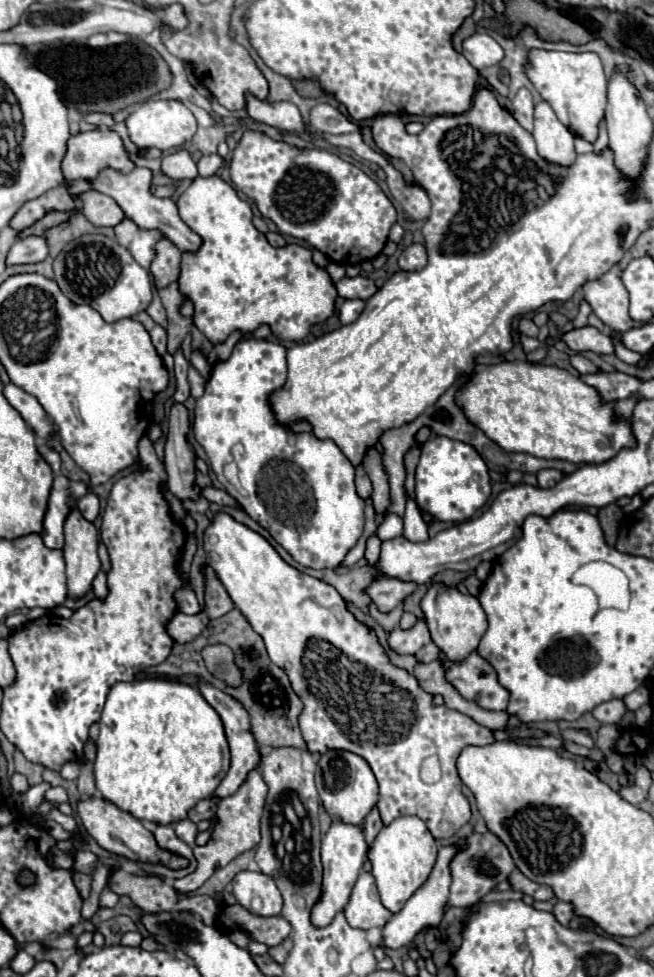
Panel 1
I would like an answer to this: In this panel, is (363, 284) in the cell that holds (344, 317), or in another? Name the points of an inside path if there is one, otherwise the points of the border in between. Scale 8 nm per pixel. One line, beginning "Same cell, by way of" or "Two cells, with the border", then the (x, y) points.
Two cells, with the border (346, 299), (360, 298), (360, 300), (365, 301)

